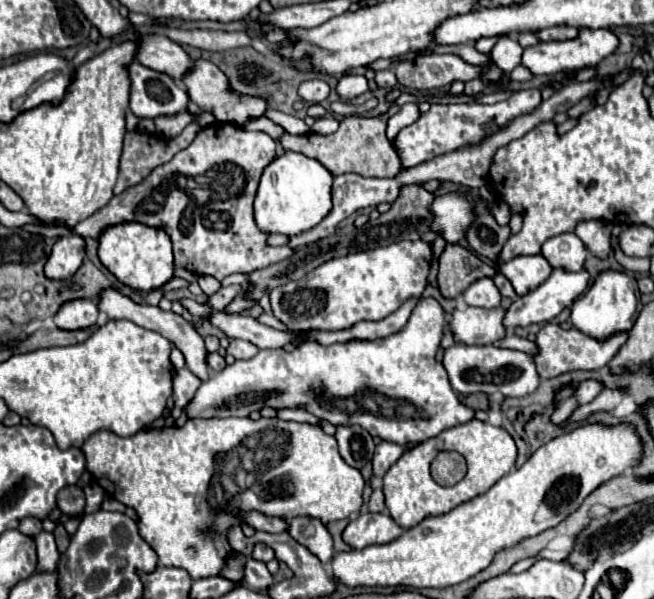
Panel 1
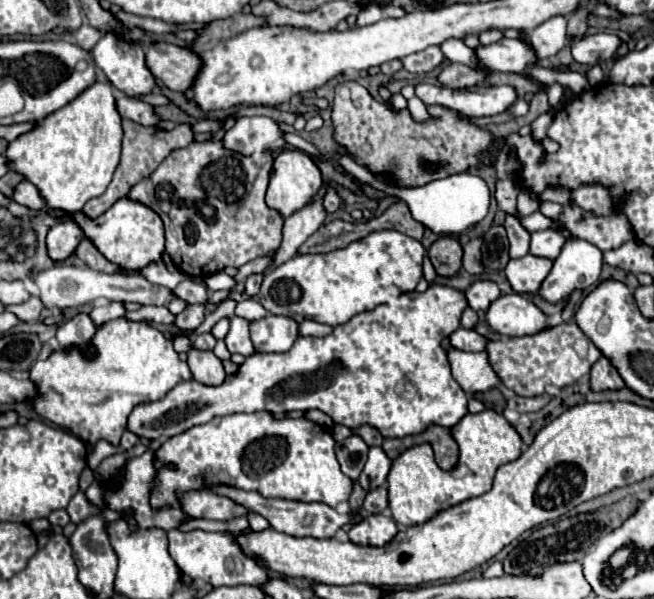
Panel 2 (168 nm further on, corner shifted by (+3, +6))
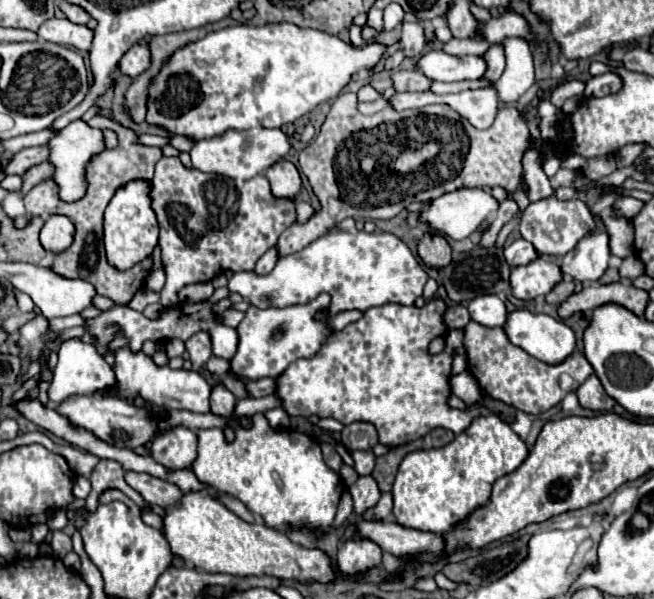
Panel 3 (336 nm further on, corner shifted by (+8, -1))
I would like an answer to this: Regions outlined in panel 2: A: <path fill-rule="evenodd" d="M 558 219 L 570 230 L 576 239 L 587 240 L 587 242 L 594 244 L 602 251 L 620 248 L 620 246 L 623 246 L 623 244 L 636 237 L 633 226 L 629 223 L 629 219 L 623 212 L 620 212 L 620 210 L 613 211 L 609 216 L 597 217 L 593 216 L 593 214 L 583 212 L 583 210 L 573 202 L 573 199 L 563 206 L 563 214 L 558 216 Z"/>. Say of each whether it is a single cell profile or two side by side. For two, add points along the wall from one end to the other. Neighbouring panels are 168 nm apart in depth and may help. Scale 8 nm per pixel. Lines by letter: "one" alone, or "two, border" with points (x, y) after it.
A: one

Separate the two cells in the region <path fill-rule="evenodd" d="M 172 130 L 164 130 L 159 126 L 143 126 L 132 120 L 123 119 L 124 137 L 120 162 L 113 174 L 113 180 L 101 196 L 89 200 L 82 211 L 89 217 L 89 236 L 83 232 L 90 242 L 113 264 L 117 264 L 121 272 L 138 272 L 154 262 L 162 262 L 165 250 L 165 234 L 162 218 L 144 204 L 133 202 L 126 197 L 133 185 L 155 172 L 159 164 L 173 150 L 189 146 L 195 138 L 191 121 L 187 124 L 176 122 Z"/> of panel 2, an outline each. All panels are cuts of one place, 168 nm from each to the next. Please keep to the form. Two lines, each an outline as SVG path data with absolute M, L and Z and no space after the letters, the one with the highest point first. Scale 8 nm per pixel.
M123 119L122 126L124 137L122 140L122 152L120 154L120 162L113 174L113 180L109 183L107 190L101 196L89 200L88 204L85 204L82 211L89 218L97 218L97 216L109 210L117 200L126 197L126 193L129 193L130 188L133 185L145 179L155 172L155 169L159 167L159 164L169 156L173 150L178 148L184 148L189 146L195 138L193 128L191 128L191 121L187 121L187 124L181 124L181 121L176 122L177 126L172 130L164 130L159 126L143 126L133 122L132 120Z
M124 197L117 200L109 210L97 216L97 218L89 218L89 236L83 232L90 242L113 264L117 264L121 272L138 272L154 262L162 262L165 250L165 234L162 218L159 217L151 208L145 207L144 204L133 202L129 198Z

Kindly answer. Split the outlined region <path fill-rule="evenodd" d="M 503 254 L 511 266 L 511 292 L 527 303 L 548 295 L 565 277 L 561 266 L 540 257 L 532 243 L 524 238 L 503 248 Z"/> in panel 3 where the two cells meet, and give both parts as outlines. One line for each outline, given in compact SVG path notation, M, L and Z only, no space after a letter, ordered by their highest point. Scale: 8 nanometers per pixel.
M524 238L518 239L511 243L511 245L508 245L508 247L503 248L503 254L511 268L528 265L530 261L540 256L540 254L536 252L536 249L534 249L532 243L529 243L529 241L526 241Z
M539 256L528 265L511 268L511 292L518 299L530 303L536 297L548 295L563 277L561 266Z

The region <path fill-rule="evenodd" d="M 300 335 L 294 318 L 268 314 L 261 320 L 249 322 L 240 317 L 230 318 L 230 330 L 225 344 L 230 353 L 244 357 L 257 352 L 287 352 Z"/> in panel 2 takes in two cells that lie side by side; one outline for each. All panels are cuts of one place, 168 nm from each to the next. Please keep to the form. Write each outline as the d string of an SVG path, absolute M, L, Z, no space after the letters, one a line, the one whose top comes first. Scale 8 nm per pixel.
M267 313L265 318L250 322L250 338L255 351L260 353L287 352L299 337L294 318Z
M236 316L230 318L230 330L224 340L230 353L247 357L256 352L250 338L250 322L243 318Z

